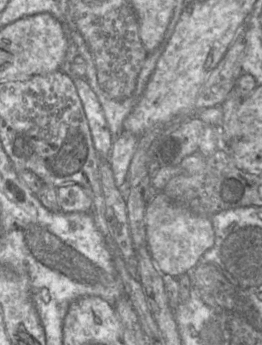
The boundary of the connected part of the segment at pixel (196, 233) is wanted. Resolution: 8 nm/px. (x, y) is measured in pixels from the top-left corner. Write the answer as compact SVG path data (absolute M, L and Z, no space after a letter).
M159 192L147 203L145 211L147 248L163 275L179 277L190 272L203 254L214 245L215 234L210 217L200 215Z

